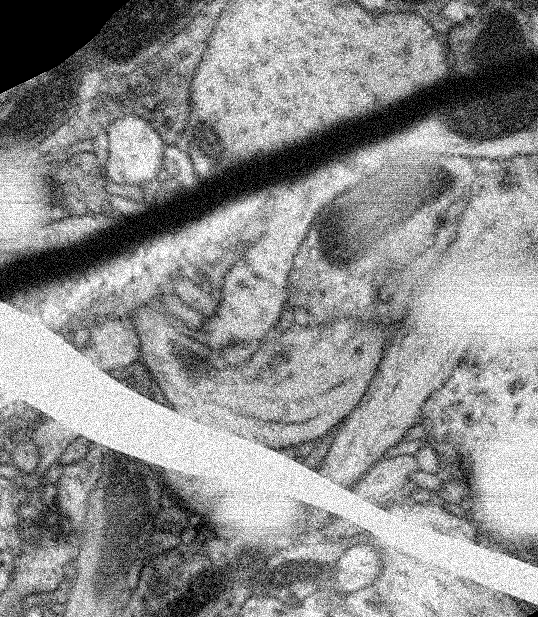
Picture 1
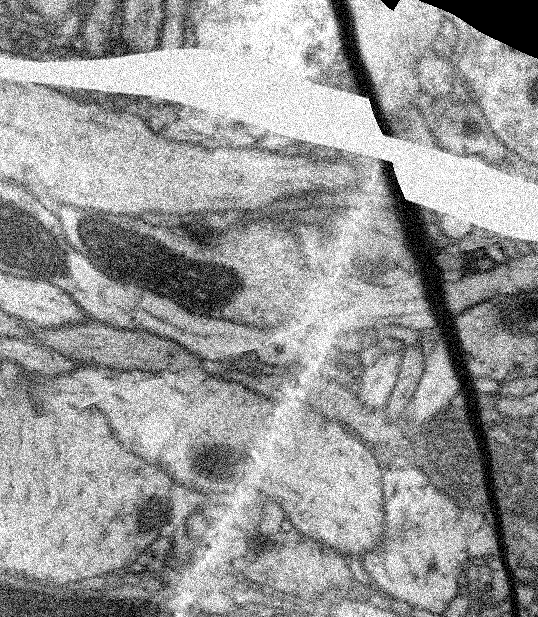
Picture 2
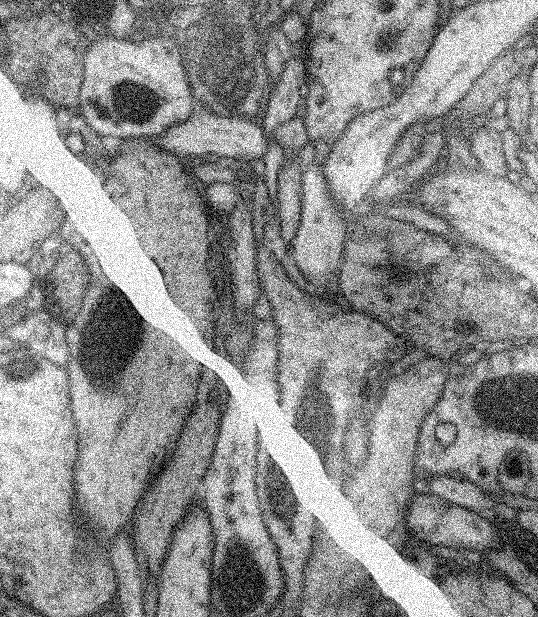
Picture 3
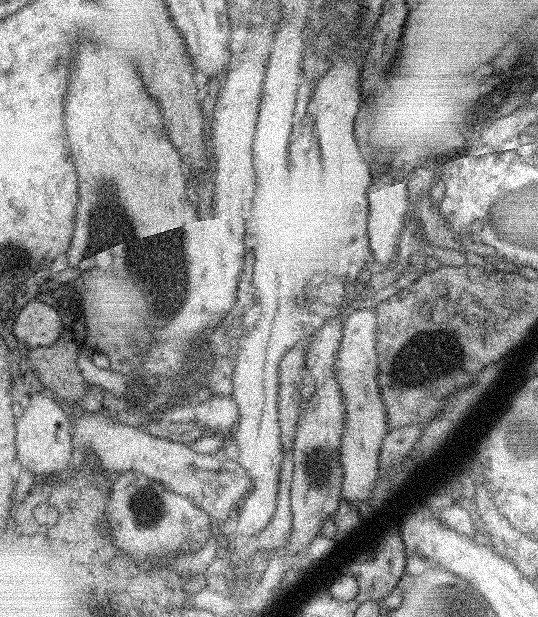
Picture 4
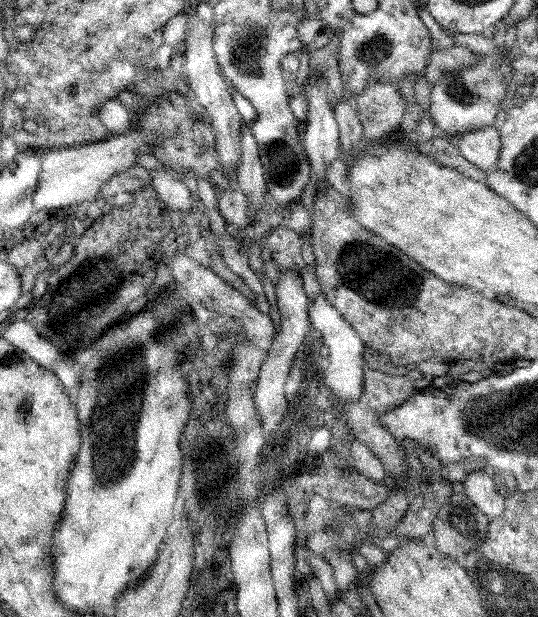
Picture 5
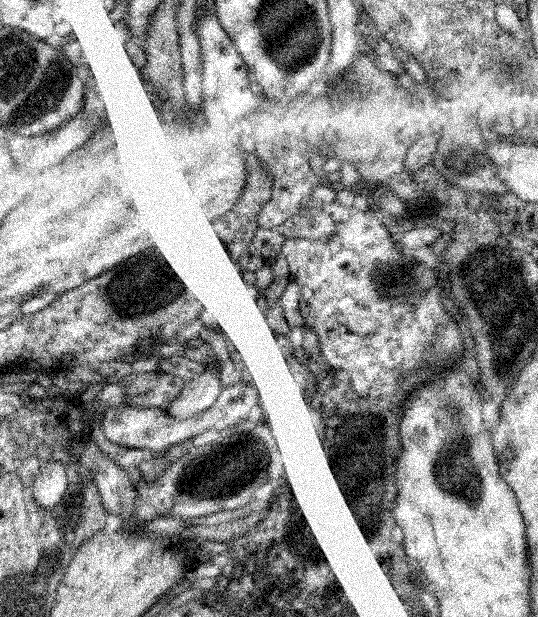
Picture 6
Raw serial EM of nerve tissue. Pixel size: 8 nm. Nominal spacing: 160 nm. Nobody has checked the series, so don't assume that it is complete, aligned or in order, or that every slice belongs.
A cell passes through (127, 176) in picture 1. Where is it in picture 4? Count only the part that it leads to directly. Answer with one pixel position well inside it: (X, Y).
(37, 323)

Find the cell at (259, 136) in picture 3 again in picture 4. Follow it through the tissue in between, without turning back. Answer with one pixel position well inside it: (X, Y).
(212, 484)

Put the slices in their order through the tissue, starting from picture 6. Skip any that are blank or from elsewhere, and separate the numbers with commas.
6, 5, 4, 3, 2, 1

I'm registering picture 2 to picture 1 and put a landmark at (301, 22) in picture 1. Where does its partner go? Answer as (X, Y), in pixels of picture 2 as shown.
(10, 496)

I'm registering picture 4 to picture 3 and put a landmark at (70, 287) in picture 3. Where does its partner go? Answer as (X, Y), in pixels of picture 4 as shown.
(111, 331)

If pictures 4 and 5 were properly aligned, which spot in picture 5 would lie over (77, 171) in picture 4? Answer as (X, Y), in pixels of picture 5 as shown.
(83, 450)

